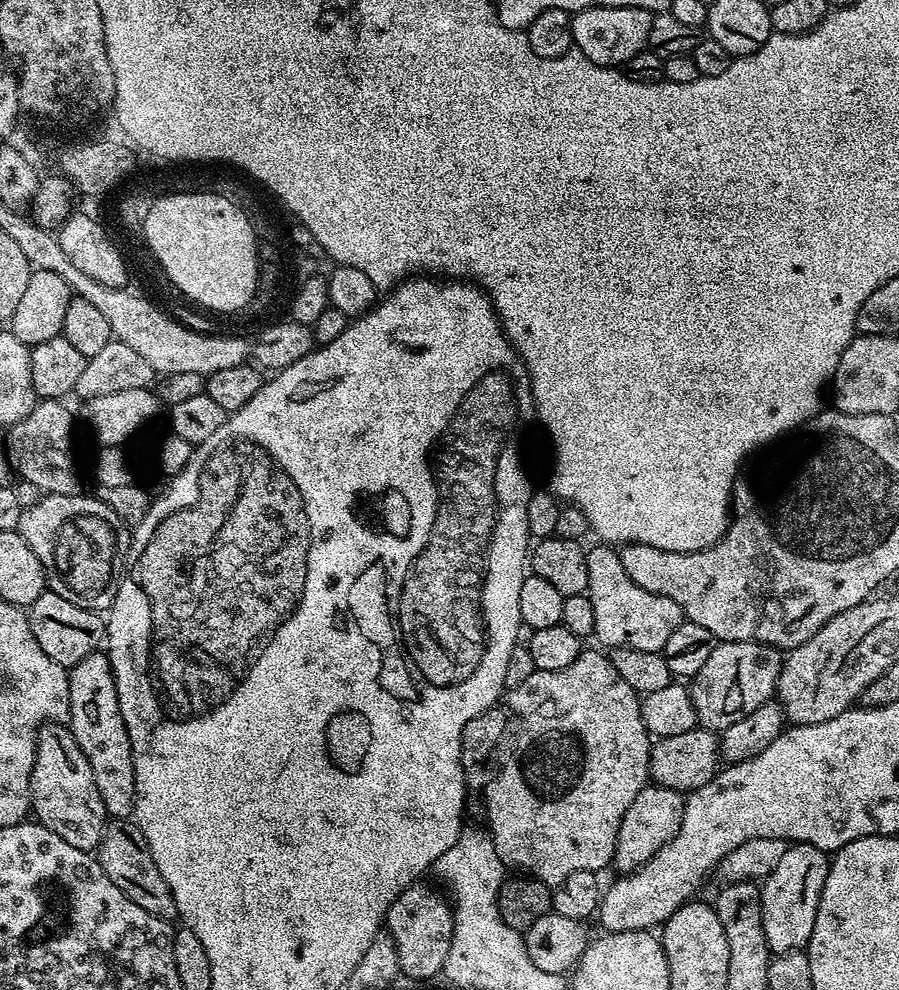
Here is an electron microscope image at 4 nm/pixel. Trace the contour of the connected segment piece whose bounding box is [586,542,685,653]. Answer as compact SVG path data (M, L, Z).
M597 543L597 548L589 547L586 558L586 574L590 606L594 606L594 636L605 644L605 649L629 648L630 650L650 650L663 653L666 641L678 626L684 623L684 611L662 594L650 594L642 590L620 561L620 553L607 543Z

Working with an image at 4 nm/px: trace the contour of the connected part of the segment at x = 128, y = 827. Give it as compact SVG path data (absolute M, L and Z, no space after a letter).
M113 819L105 827L100 846L94 853L100 861L102 870L118 890L122 890L138 906L142 906L147 913L172 920L177 917L177 904L170 894L170 888L158 872L157 863L150 853L149 844L146 842L142 830L131 819Z

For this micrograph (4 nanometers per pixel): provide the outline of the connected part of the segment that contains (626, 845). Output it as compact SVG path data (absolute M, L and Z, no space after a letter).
M652 782L638 794L638 798L634 798L634 802L630 802L630 810L626 810L622 826L618 826L618 838L612 855L612 864L617 868L617 873L627 874L638 870L650 862L650 858L654 858L661 846L674 838L674 834L678 834L685 799L685 793Z

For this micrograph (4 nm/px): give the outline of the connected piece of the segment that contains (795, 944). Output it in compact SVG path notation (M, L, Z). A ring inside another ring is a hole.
M793 843L782 854L778 866L765 876L760 888L762 926L768 951L772 954L798 952L807 949L810 934L814 934L814 918L818 918L818 902L830 863L829 853L809 844Z

